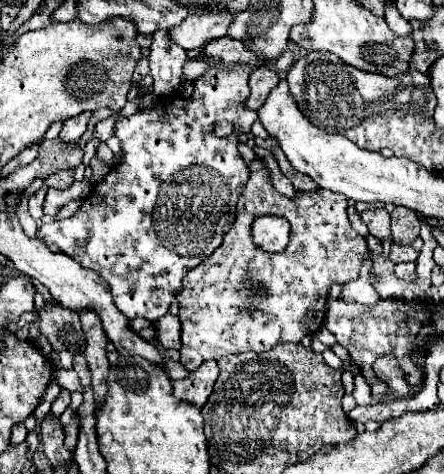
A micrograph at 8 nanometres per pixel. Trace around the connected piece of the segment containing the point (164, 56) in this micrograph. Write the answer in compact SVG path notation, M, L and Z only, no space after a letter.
M156 31L152 35L148 61L150 75L154 77L152 93L158 97L174 95L182 83L182 67L188 61L186 51L168 39L168 31Z

